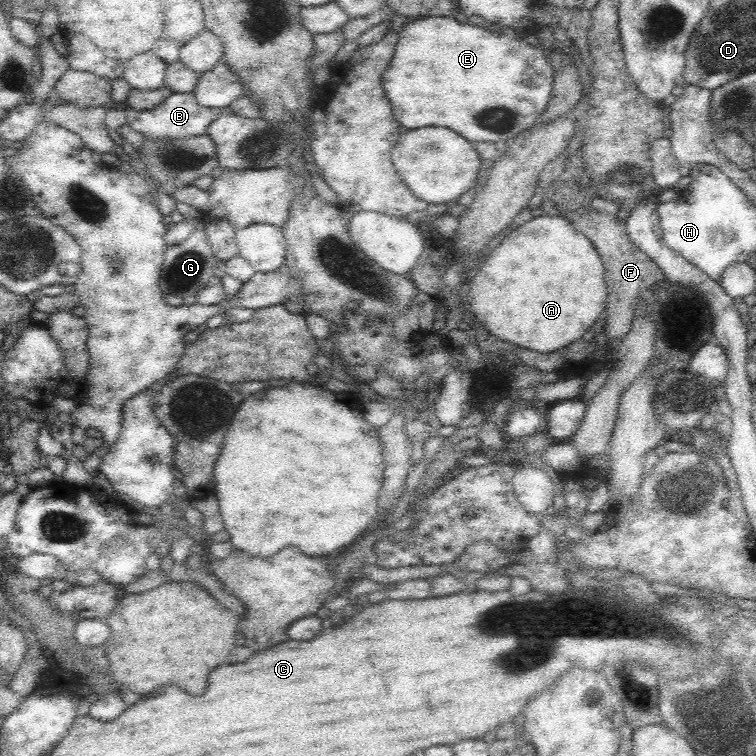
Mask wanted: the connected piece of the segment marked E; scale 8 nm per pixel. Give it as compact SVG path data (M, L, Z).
M426 16L406 24L404 28L397 28L399 40L396 44L396 54L392 56L392 66L382 74L382 84L386 90L386 96L392 102L394 108L394 118L400 122L402 126L416 130L416 128L424 128L424 126L446 126L446 128L456 131L462 138L466 138L470 142L504 142L509 144L514 136L532 128L535 125L536 119L548 104L550 96L552 96L553 74L555 73L552 67L553 50L550 50L545 45L541 44L536 37L533 37L533 42L529 42L529 35L526 33L526 39L518 38L514 33L496 34L490 32L486 28L480 26L470 26L470 24L462 24L454 18L444 18L444 16Z

